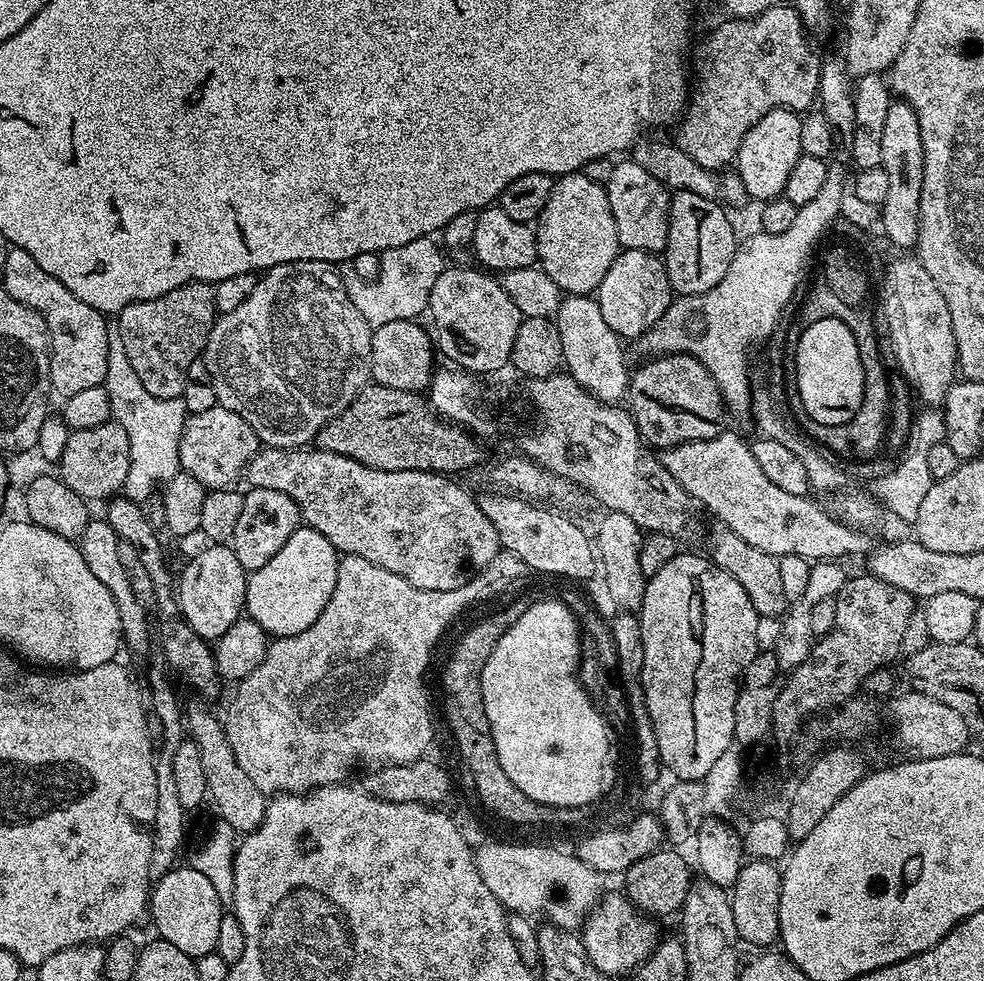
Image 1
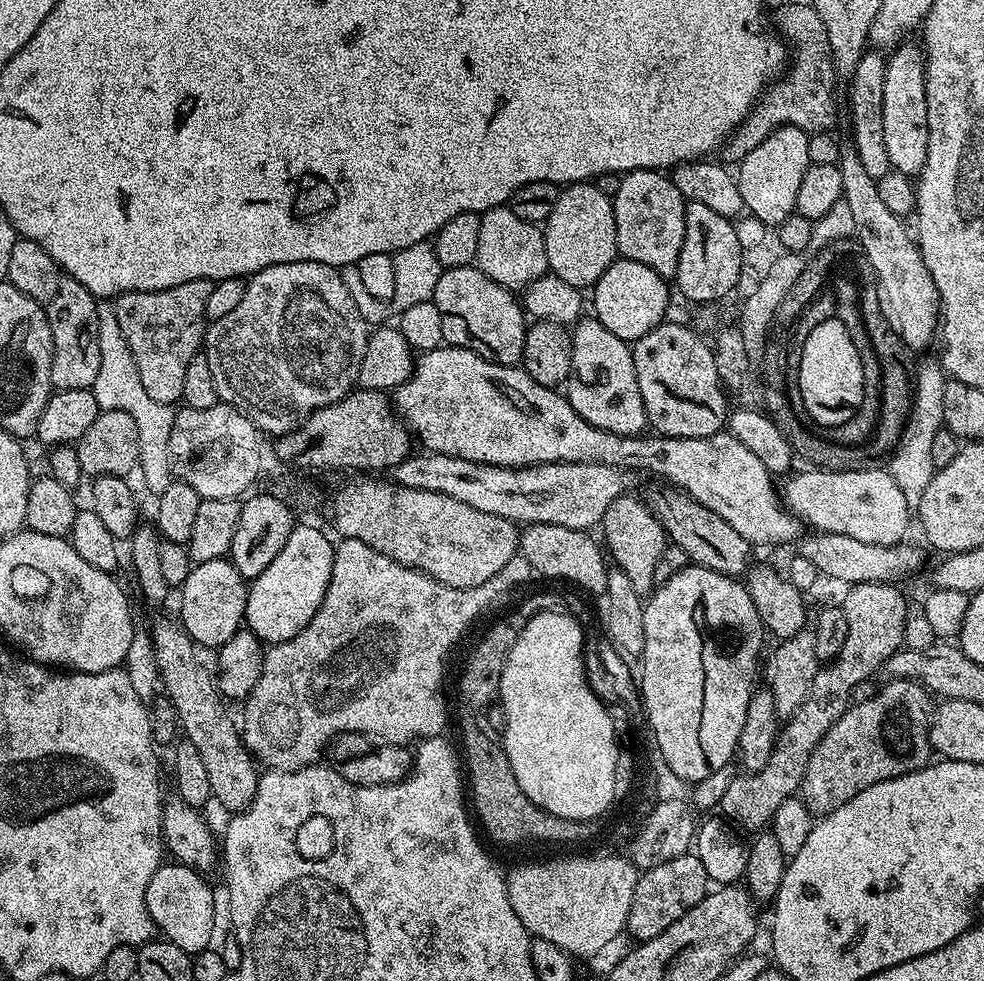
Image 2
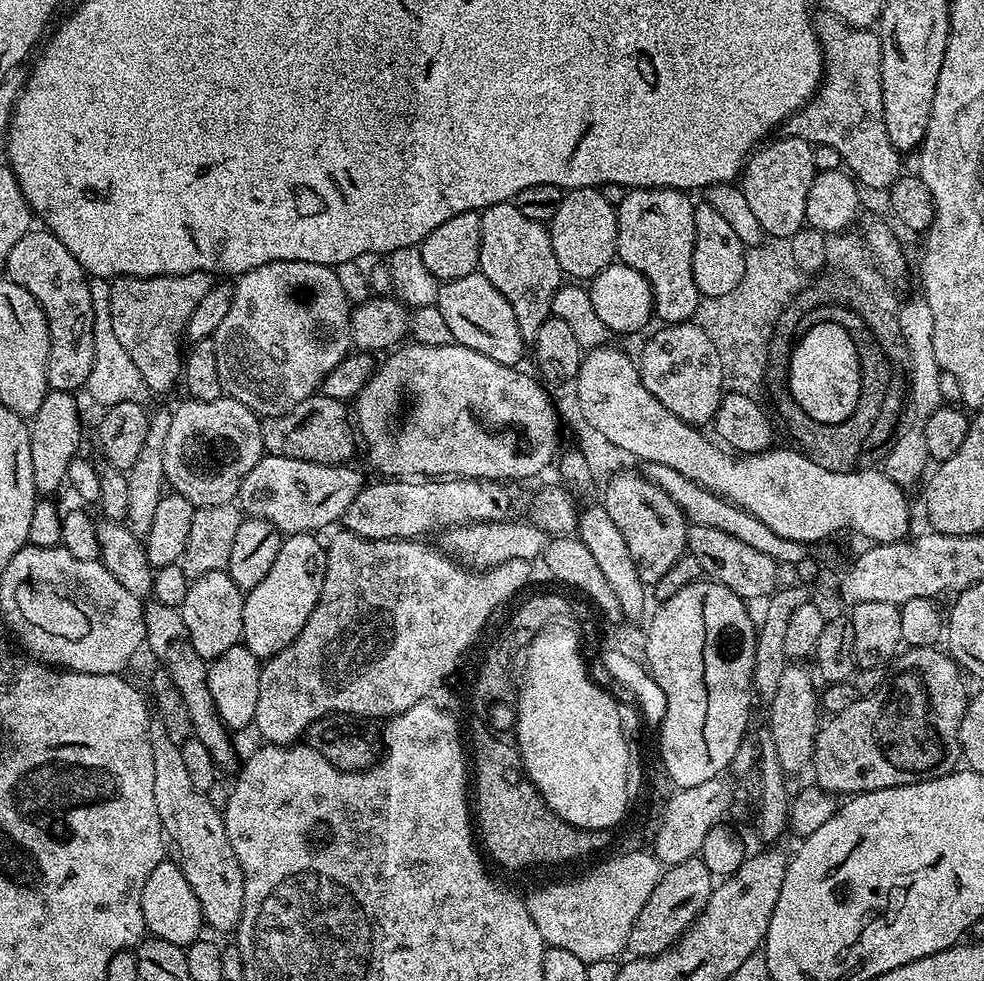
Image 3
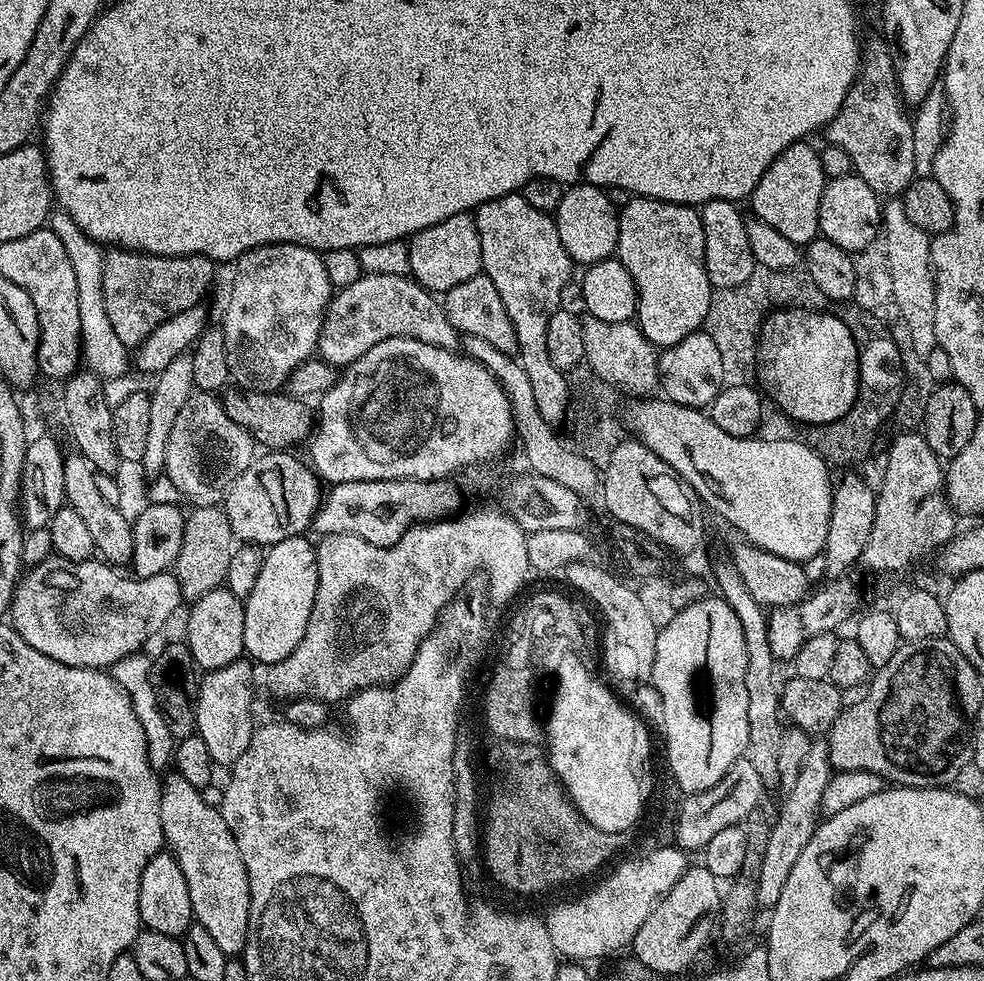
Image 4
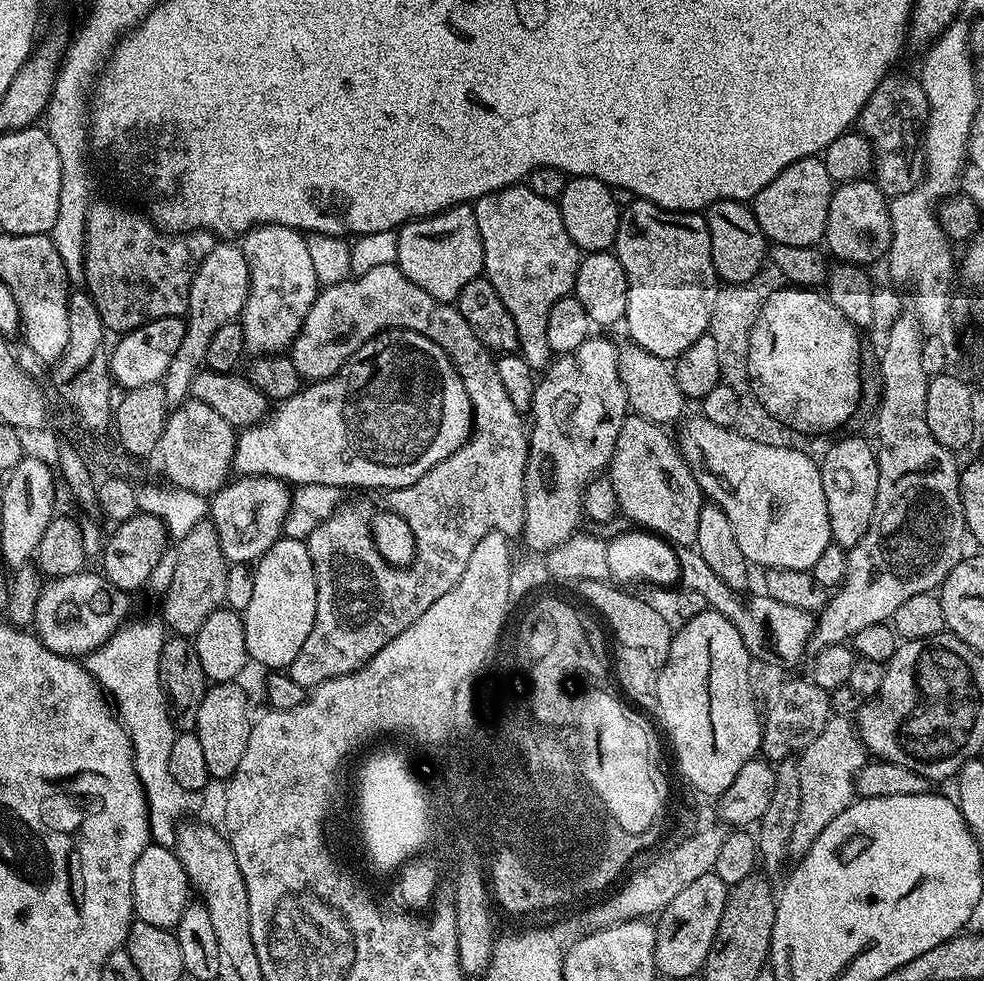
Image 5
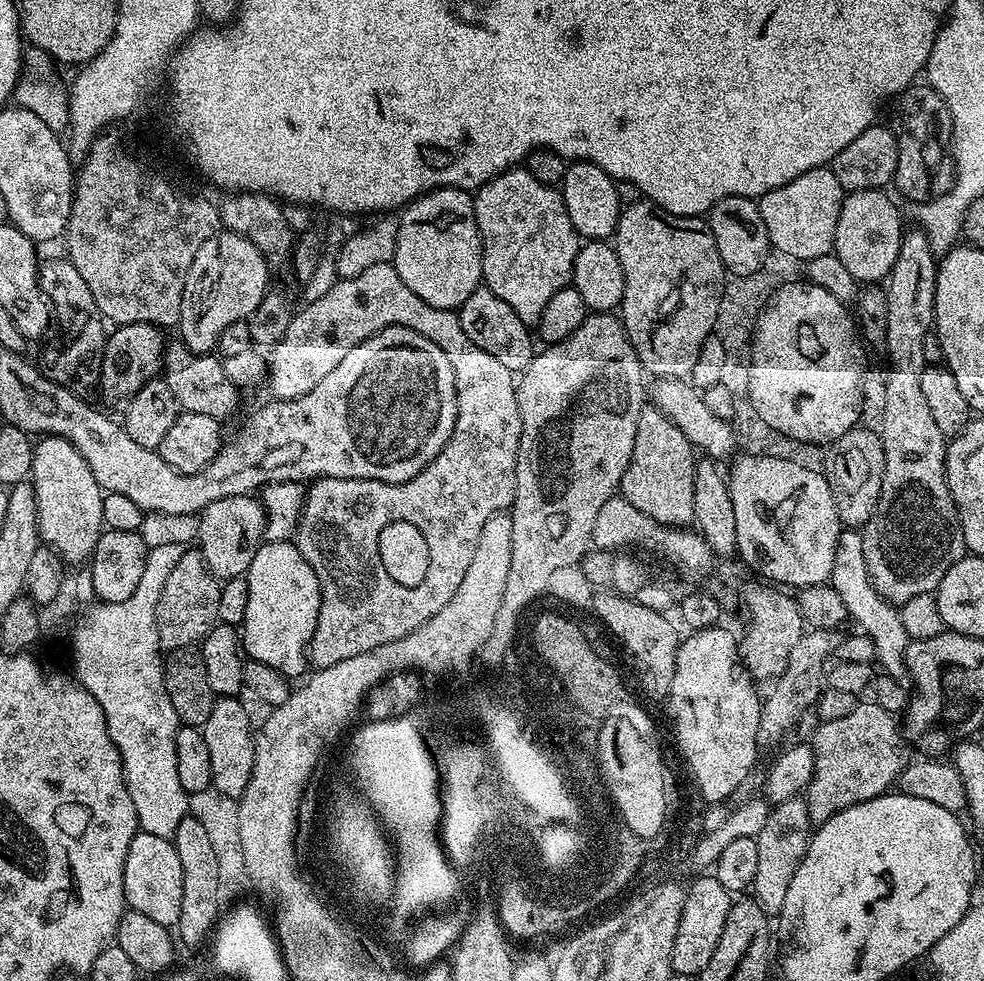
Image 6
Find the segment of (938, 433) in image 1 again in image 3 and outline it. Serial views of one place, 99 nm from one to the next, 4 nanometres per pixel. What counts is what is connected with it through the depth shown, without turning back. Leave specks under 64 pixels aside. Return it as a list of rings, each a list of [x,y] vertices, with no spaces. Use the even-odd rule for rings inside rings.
[[[922,298],[908,300],[901,308],[898,308],[898,315],[902,338],[906,338],[908,347],[907,367],[912,368],[912,381],[908,380],[906,384],[906,424],[908,420],[912,429],[904,433],[901,431],[895,437],[894,443],[887,449],[888,457],[882,464],[882,471],[899,488],[911,490],[916,483],[918,483],[917,485],[921,483],[922,477],[925,475],[924,463],[929,463],[930,460],[924,441],[924,424],[930,418],[930,414],[934,414],[934,410],[941,408],[945,401],[939,381],[941,370],[938,366],[938,358],[934,358],[934,314],[930,314],[930,306]]]

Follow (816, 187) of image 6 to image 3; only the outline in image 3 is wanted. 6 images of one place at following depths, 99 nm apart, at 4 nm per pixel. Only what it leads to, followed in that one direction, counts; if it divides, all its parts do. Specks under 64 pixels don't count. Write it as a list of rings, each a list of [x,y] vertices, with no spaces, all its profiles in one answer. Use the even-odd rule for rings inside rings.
[[[785,135],[779,139],[773,144],[765,143],[757,147],[748,157],[742,173],[742,189],[763,231],[769,237],[786,239],[805,227],[806,196],[810,194],[817,170],[814,166],[813,145],[807,140],[800,136]]]

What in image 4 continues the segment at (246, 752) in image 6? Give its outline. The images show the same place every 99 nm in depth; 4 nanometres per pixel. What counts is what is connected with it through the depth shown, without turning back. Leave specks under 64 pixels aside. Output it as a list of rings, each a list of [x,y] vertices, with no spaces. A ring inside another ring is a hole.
[[[241,658],[230,662],[230,666],[216,668],[213,672],[204,672],[201,680],[199,677],[198,687],[194,692],[196,735],[202,738],[202,742],[206,742],[206,750],[210,750],[213,765],[236,764],[238,758],[242,758],[246,746],[250,746],[250,738],[254,731],[251,667],[253,668],[253,665],[247,659]]]

